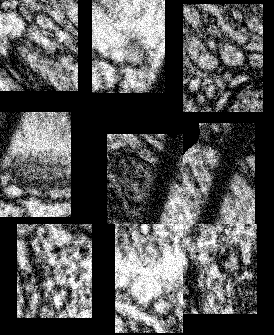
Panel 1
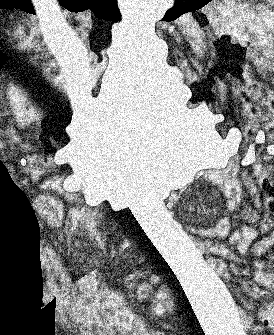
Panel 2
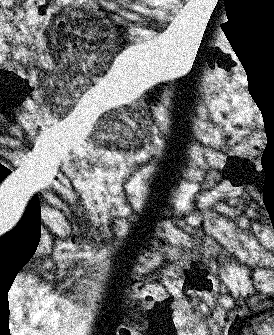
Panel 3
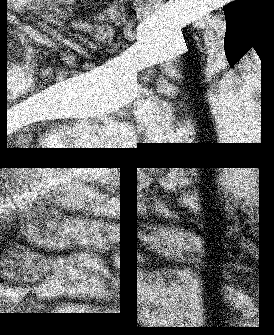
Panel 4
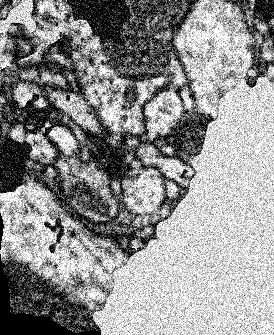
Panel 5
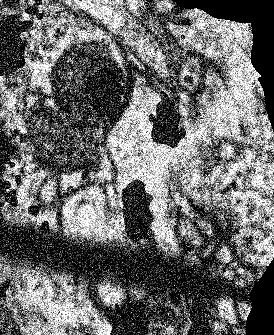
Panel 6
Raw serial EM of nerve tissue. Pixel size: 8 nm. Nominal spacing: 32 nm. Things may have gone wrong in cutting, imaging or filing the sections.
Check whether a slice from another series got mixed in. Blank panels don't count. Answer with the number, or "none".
4

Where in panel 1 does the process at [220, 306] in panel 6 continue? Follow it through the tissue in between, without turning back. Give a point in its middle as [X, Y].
[231, 56]

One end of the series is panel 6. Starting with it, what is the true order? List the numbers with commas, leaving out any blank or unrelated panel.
6, 5, 3, 2, 1

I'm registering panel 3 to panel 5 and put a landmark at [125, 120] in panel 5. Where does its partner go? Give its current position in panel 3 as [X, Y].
[107, 199]

